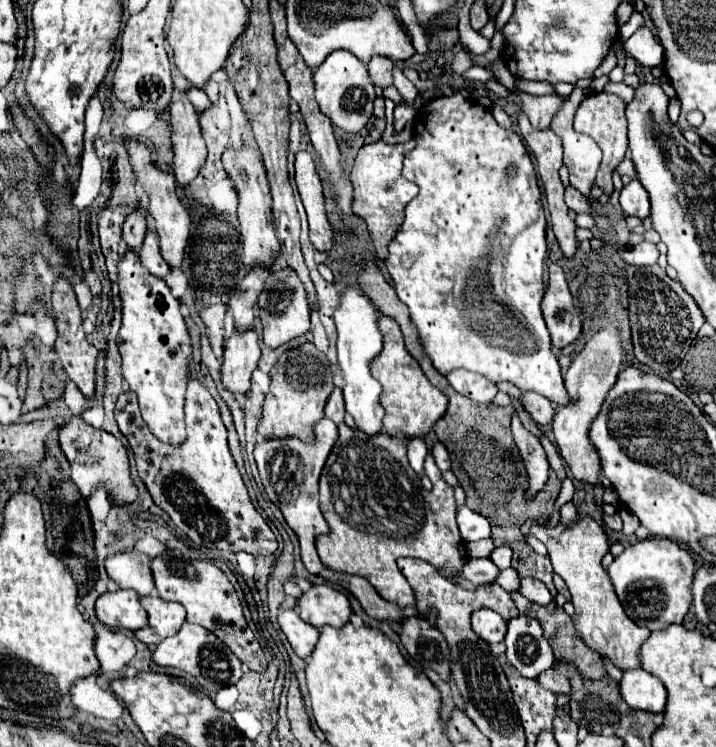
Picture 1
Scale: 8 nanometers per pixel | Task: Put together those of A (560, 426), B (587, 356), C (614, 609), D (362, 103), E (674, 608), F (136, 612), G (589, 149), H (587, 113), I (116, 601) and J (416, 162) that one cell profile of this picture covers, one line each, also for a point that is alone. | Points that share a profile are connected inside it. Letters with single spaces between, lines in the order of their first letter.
A B
C
D
E
F I
G
H
J

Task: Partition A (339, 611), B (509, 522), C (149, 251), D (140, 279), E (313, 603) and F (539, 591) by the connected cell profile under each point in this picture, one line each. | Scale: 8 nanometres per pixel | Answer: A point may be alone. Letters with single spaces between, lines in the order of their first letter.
A E
B
C
D
F

